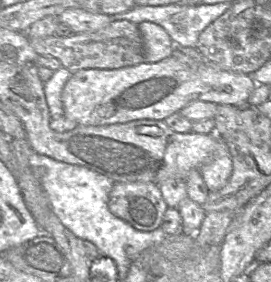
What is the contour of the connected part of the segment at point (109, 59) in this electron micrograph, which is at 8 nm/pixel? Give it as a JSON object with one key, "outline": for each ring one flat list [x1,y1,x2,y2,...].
{"outline":[[126,20,110,22,95,32,73,34,66,38,57,36,29,38,29,43,39,56,58,59,71,73,81,69,119,69,145,61,143,38,139,27]]}

